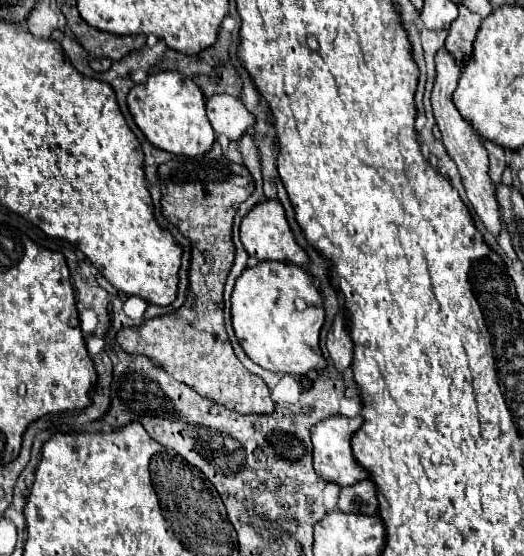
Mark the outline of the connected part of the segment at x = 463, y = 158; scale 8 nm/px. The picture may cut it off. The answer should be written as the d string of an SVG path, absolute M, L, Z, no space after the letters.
M441 47L437 51L435 65L437 65L437 77L435 77L435 85L431 91L431 105L433 105L435 121L437 121L439 131L443 135L443 145L459 169L459 175L463 179L463 187L467 191L467 197L469 197L477 217L481 219L483 227L497 237L501 233L501 215L499 215L499 207L497 207L497 199L495 199L495 189L493 189L493 183L489 179L489 173L487 173L487 169L489 169L487 151L481 143L481 135L471 127L471 123L467 119L463 119L463 115L457 111L457 107L453 103L453 91L457 87L461 67L459 67L459 63L455 63L453 55L445 47Z

